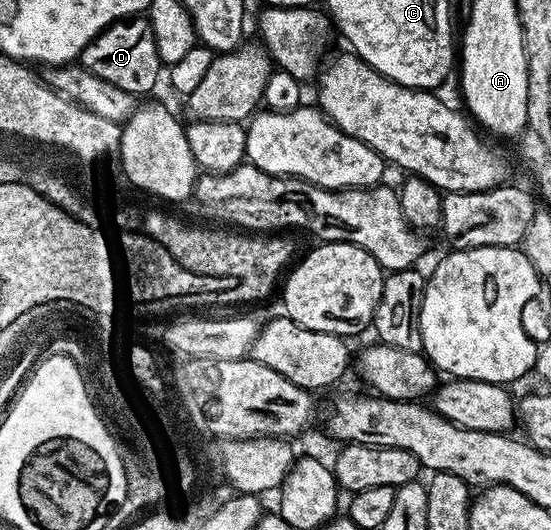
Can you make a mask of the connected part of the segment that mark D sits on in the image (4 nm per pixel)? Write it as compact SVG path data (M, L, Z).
M150 16L124 17L121 21L114 21L108 29L102 29L83 49L81 64L93 75L105 79L105 83L121 87L121 91L136 95L149 92L158 83L161 70Z

